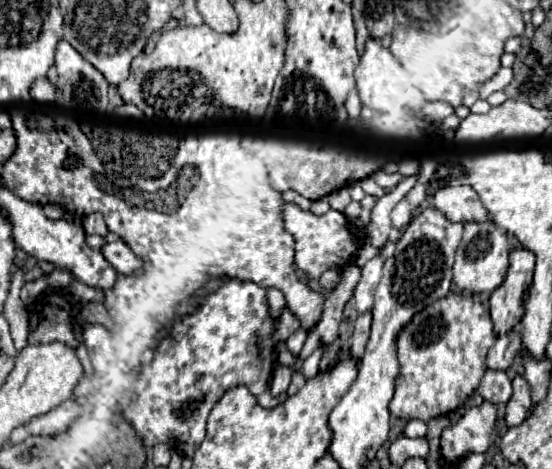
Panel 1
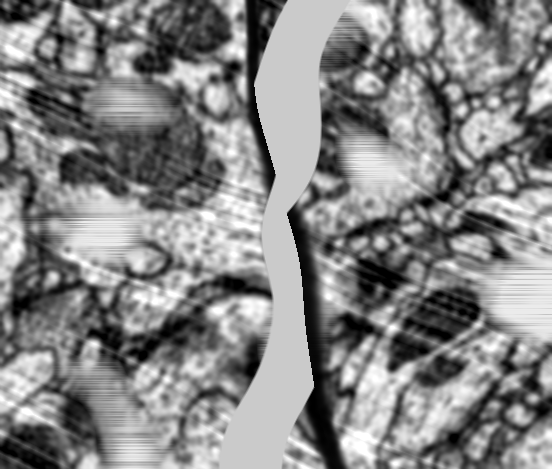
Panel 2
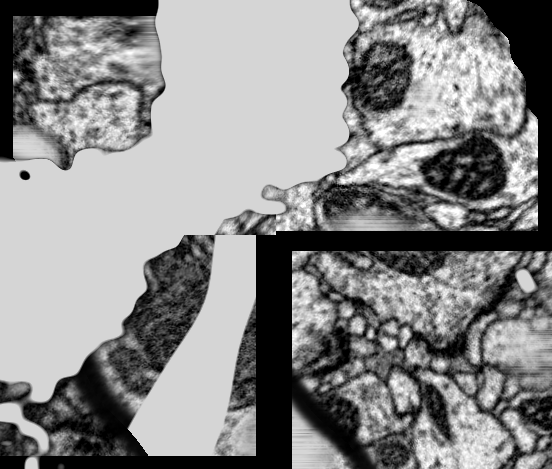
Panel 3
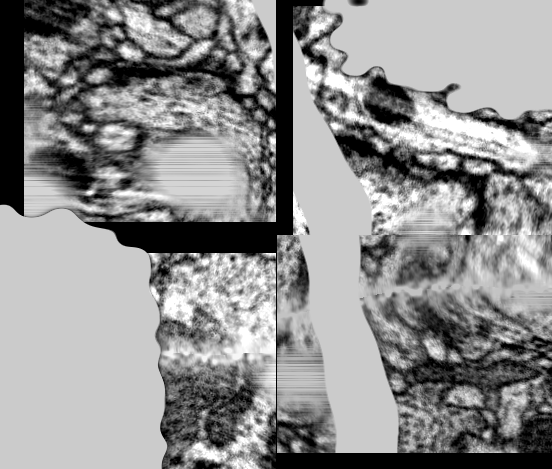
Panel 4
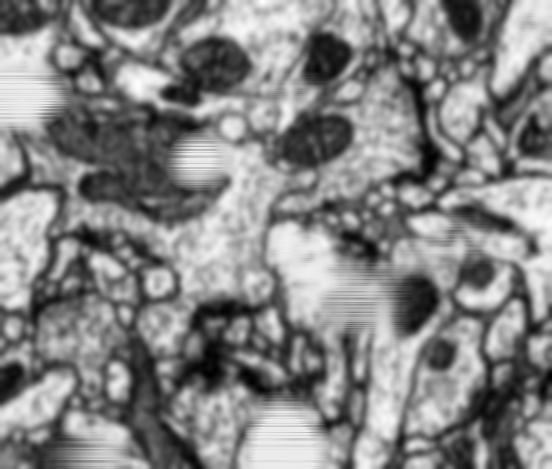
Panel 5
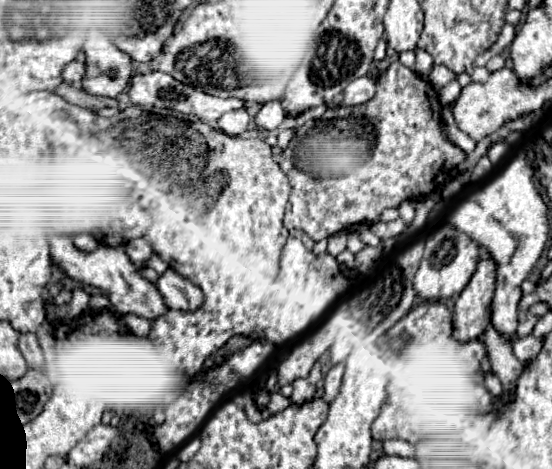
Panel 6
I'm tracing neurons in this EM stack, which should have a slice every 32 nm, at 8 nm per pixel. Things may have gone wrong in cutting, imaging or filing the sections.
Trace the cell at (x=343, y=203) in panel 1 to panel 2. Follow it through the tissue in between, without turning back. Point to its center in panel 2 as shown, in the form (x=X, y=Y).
(x=359, y=241)

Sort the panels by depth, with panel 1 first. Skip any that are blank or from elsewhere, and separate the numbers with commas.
1, 6, 2, 3, 5, 4

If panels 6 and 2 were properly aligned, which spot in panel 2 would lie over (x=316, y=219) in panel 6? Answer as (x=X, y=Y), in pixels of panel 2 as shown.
(x=335, y=219)

